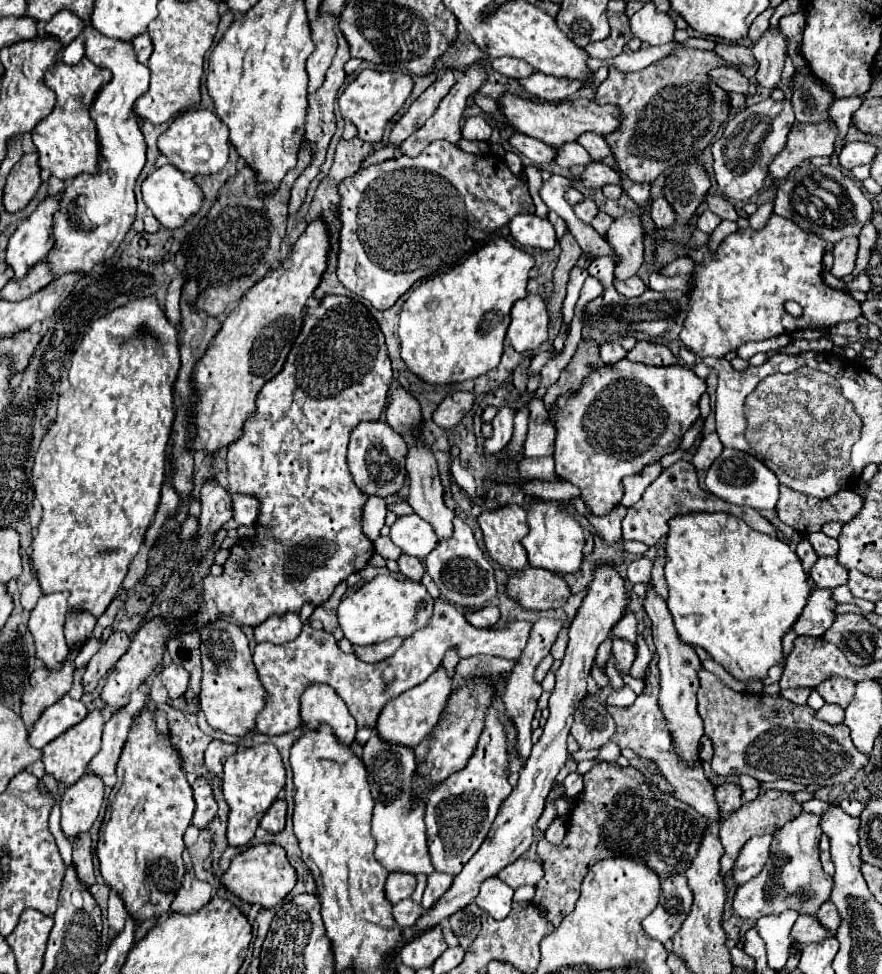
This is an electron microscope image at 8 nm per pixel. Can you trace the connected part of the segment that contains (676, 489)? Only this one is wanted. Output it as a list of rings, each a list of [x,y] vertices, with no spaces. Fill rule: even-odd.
[[[677,461],[669,469],[663,469],[663,473],[645,489],[643,497],[627,509],[627,517],[623,519],[623,539],[633,539],[641,541],[645,545],[655,545],[661,537],[667,535],[669,531],[669,521],[677,515],[689,515],[689,513],[729,513],[735,517],[741,517],[751,529],[767,535],[777,535],[777,529],[759,515],[755,509],[741,509],[739,505],[729,505],[727,501],[721,501],[719,497],[713,497],[711,493],[703,491],[697,483],[697,473],[687,461]]]

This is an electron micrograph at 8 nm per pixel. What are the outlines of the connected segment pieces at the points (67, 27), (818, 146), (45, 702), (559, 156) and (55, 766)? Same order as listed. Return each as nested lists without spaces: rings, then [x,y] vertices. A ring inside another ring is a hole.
[[[61,11],[49,23],[45,23],[45,33],[59,39],[61,45],[67,47],[81,33],[83,27],[83,19],[79,19],[75,13]]]
[[[803,123],[793,125],[787,137],[787,147],[769,165],[769,177],[785,179],[789,171],[803,163],[805,159],[817,155],[831,155],[835,139],[837,139],[835,125],[803,125]]]
[[[69,653],[69,659],[65,661],[63,669],[59,669],[59,673],[43,669],[33,671],[33,675],[29,677],[29,691],[23,691],[21,695],[21,719],[27,731],[33,729],[33,723],[49,705],[59,701],[71,689],[75,655],[77,653]]]
[[[575,141],[565,143],[561,147],[557,147],[555,153],[555,163],[559,167],[573,167],[573,165],[589,165],[591,157],[585,153],[585,149],[581,149],[581,145],[577,145]]]
[[[95,709],[89,713],[89,717],[85,717],[85,721],[81,721],[81,725],[75,725],[73,729],[69,729],[69,733],[63,733],[61,737],[57,737],[57,741],[51,741],[49,745],[45,745],[43,751],[43,765],[45,765],[45,773],[53,775],[57,785],[73,785],[77,783],[85,773],[87,773],[87,765],[93,759],[93,753],[97,753],[97,749],[101,747],[101,729],[103,729],[105,721],[103,715]]]

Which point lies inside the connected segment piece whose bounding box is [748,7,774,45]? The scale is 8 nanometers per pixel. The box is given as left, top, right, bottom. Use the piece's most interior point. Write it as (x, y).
(760, 24)

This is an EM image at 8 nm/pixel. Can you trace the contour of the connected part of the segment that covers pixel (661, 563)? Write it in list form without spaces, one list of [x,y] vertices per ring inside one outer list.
[[[659,557],[655,563],[653,563],[653,569],[651,569],[651,577],[653,577],[653,585],[657,589],[657,593],[667,599],[667,581],[665,581],[665,575],[663,575],[663,567],[665,567],[667,559],[665,557]]]

